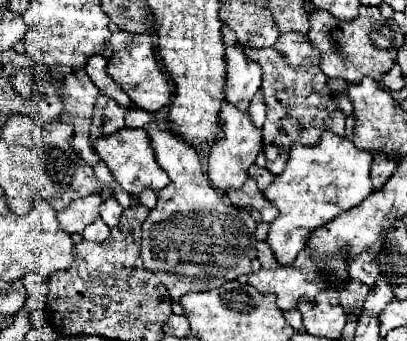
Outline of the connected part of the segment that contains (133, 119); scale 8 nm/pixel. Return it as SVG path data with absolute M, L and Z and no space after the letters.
M135 106L129 108L129 116L127 116L127 126L129 128L139 128L139 126L143 128L149 120L151 120L151 114L149 112L143 112L143 110L135 108Z

